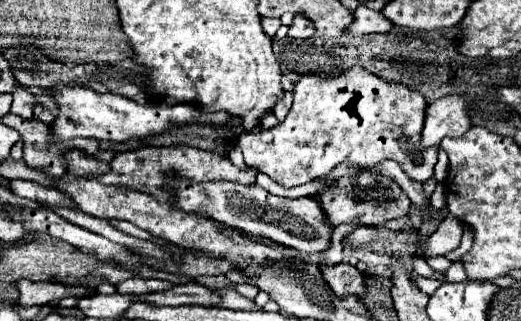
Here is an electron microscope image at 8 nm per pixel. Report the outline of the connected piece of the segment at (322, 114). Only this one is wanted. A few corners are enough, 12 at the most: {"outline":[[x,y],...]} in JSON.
{"outline":[[353,66],[301,76],[285,122],[241,132],[291,188],[339,162],[427,182],[425,98]]}

